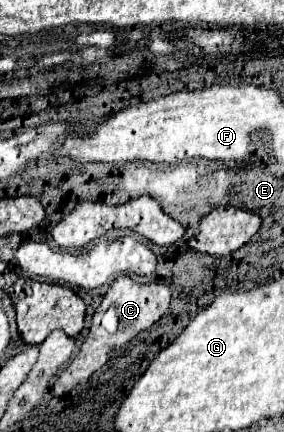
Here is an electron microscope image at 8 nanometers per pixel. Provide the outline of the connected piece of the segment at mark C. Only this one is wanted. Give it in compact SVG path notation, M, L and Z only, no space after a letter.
M129 276L115 278L111 288L107 290L107 294L103 296L99 308L93 314L93 324L89 328L87 340L83 342L81 350L73 356L71 364L63 370L63 374L55 382L55 386L53 386L55 394L61 396L61 394L69 392L73 386L83 384L85 382L83 376L87 378L91 372L99 370L105 364L105 358L109 356L109 352L113 348L123 346L125 342L135 338L137 332L147 330L151 324L155 324L169 310L169 302L171 302L171 288L165 284L157 284L157 282L137 284Z

